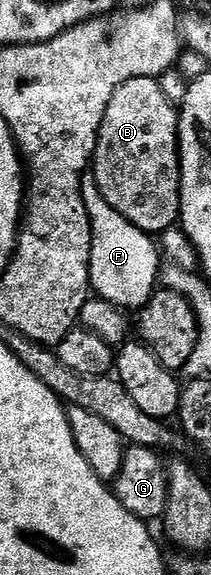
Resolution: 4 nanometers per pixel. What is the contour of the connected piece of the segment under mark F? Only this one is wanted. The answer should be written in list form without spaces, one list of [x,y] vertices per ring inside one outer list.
[[[85,174],[84,178],[80,180],[80,184],[82,185],[84,204],[90,213],[90,221],[92,222],[91,290],[99,298],[110,301],[115,307],[121,309],[145,307],[153,293],[158,290],[158,280],[162,275],[162,255],[158,250],[157,240],[149,232],[138,229],[138,225],[126,221],[126,217],[122,217],[122,213],[118,213],[118,209],[110,209],[110,205],[106,205],[106,201],[96,184],[95,175]]]

